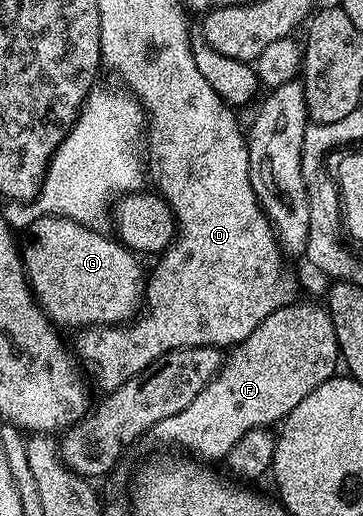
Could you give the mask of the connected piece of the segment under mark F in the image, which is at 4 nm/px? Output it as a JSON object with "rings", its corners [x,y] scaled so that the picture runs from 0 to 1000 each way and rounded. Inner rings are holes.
{"rings":[[[815,585],[766,597],[741,609],[741,616],[730,616],[730,624],[719,624],[719,632],[708,632],[708,640],[697,640],[697,647],[686,647],[686,655],[634,676],[603,723],[576,738],[565,756],[554,756],[554,764],[543,764],[543,771],[532,771],[532,779],[521,779],[521,787],[510,787],[510,795],[477,802],[477,810],[444,810],[444,818],[419,826],[410,853],[427,860],[507,868],[515,874],[507,878],[559,895],[612,893],[631,872],[642,872],[642,864],[653,864],[653,857],[686,841],[686,833],[766,824],[807,795],[807,787],[840,771],[840,764],[862,764],[873,748],[926,727],[931,713],[923,711],[937,711],[937,705],[934,657],[912,610],[887,587]]]}

